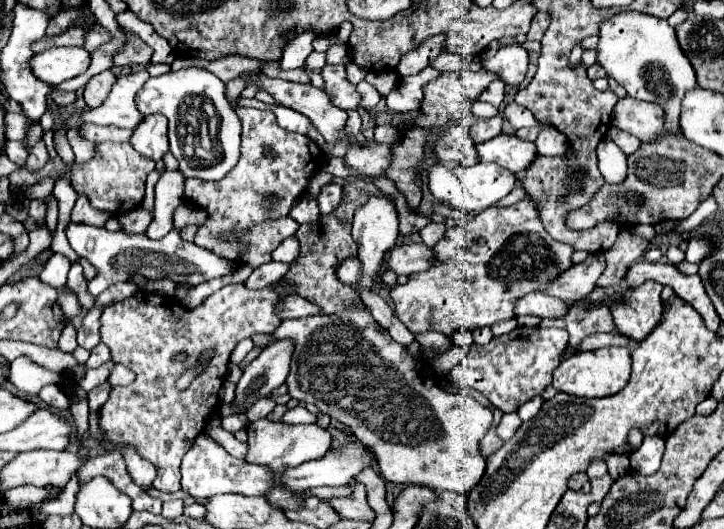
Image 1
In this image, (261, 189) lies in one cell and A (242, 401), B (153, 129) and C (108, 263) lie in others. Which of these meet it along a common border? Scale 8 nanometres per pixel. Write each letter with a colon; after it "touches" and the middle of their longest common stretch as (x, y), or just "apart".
A: apart
B: apart
C: touches (212, 252)

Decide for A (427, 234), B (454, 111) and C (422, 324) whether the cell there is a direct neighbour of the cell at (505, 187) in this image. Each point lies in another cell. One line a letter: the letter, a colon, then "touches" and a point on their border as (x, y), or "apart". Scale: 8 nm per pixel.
A: apart
B: apart
C: touches (487, 207)

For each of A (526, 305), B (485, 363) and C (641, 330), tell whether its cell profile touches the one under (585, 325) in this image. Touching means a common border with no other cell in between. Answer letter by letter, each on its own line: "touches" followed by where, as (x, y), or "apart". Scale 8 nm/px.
A: touches (557, 317)
B: touches (564, 329)
C: touches (612, 320)

